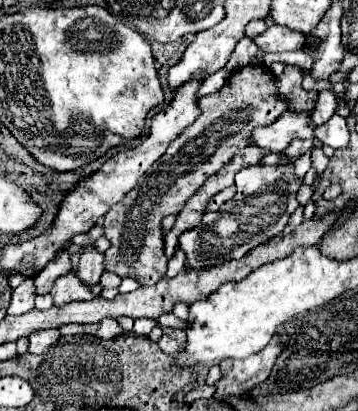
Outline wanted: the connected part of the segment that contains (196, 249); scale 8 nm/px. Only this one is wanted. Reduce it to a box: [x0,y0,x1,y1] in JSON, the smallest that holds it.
[179,164,301,270]

